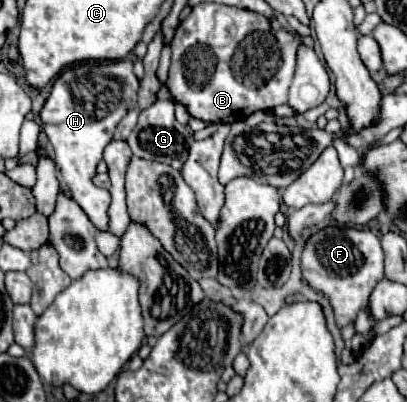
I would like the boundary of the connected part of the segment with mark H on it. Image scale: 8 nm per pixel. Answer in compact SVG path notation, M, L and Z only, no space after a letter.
M128 59L104 63L78 63L60 73L40 111L42 129L52 145L52 159L60 169L60 181L72 189L74 201L84 209L88 219L102 231L108 231L110 193L92 183L96 165L104 147L112 141L112 133L128 109L136 109L138 79Z

